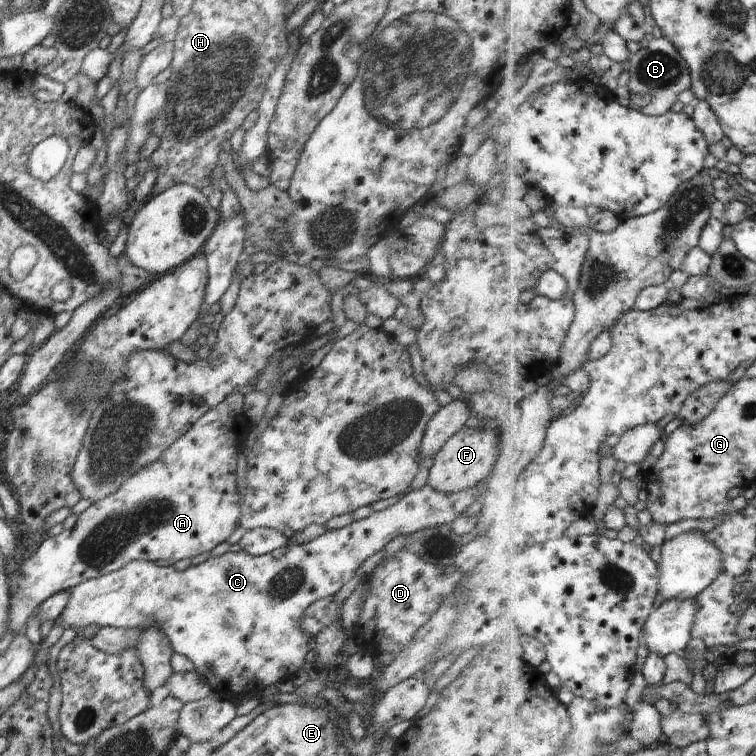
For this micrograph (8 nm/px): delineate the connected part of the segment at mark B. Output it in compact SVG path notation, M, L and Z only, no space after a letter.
M665 36L643 45L637 53L632 54L630 61L630 106L646 114L662 116L669 113L678 102L680 94L692 88L693 78L689 62L679 52L678 47Z

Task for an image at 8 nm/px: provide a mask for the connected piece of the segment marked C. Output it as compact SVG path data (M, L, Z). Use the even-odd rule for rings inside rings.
M485 480L480 481L477 485L471 486L466 490L447 495L442 491L434 490L430 485L424 485L419 489L413 489L412 492L405 494L396 504L387 507L384 510L371 513L368 517L359 521L352 521L348 526L332 529L319 537L312 539L307 543L292 543L290 540L286 546L273 550L271 553L255 557L244 551L229 551L220 556L210 557L206 561L190 565L183 571L178 571L174 565L167 567L160 567L152 561L130 561L119 569L112 572L100 575L95 579L84 581L76 585L71 590L71 597L68 604L62 611L62 628L63 630L68 627L74 628L80 632L86 625L99 625L100 627L114 627L114 628L139 628L147 629L148 627L157 627L160 632L163 632L169 640L173 653L184 654L190 662L194 663L194 670L211 686L214 692L217 692L223 700L231 701L235 698L245 696L247 693L252 694L255 691L261 691L278 681L291 680L300 669L307 666L304 661L304 656L308 654L308 641L311 636L301 629L301 618L304 611L312 606L317 600L334 597L337 592L342 590L342 586L346 584L353 576L355 576L356 569L366 558L370 558L372 554L380 552L396 536L408 536L414 534L416 531L424 530L428 527L435 527L440 525L450 525L453 520L456 520L460 515L471 512L477 507L477 498L480 497L480 490L486 486Z

